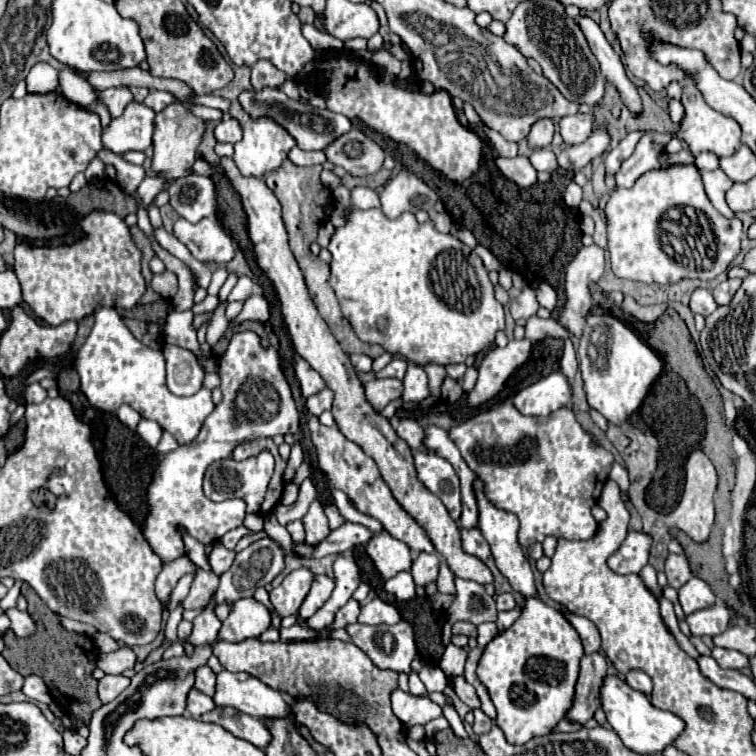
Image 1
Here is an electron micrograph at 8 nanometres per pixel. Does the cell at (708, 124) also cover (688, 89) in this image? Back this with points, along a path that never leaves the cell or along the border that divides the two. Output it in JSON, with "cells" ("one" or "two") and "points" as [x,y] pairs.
{"cells":"one","points":[[697,107]]}

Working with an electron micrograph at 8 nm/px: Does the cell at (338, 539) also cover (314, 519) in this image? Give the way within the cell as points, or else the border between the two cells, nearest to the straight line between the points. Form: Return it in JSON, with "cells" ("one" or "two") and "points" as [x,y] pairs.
{"cells":"two","points":[[304,541],[306,541],[306,543],[309,543],[311,546],[316,546],[318,543],[322,543],[324,541],[324,539],[330,534],[330,531]]}

